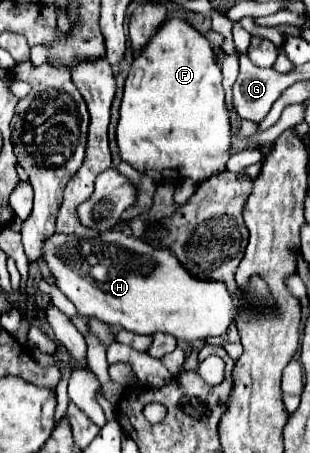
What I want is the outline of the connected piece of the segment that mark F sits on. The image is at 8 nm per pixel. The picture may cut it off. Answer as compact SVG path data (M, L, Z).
M166 20L156 38L152 38L138 58L134 58L124 86L120 120L116 126L116 144L120 158L140 174L150 176L154 182L190 178L200 184L212 174L226 170L226 160L230 156L230 120L222 88L222 72L216 64L210 42L184 20Z

